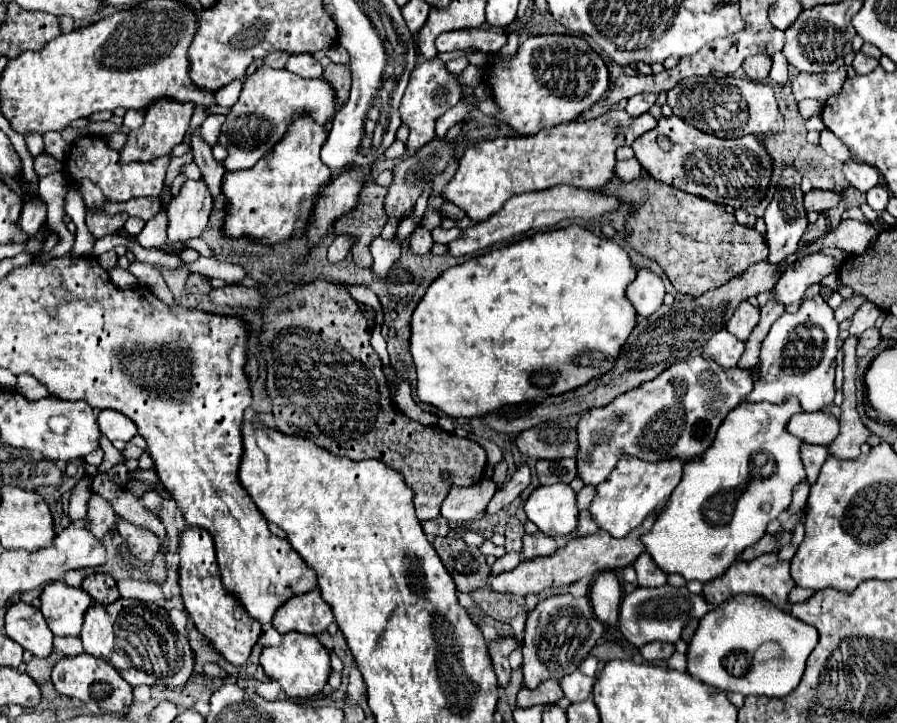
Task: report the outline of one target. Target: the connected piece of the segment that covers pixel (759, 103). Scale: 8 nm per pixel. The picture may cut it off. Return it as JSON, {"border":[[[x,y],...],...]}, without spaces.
{"border":[[[714,75],[692,77],[680,81],[672,91],[668,91],[668,103],[674,113],[686,123],[692,123],[704,133],[720,135],[726,139],[736,139],[750,133],[766,137],[784,129],[784,119],[774,97],[774,89],[768,83]]]}

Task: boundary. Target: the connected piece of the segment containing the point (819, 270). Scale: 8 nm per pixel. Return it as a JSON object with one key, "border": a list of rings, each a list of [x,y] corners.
{"border":[[[808,253],[804,257],[798,257],[778,279],[772,297],[780,299],[784,305],[800,303],[810,285],[820,283],[830,273],[836,273],[840,265],[842,263],[838,259],[826,257],[822,253]]]}

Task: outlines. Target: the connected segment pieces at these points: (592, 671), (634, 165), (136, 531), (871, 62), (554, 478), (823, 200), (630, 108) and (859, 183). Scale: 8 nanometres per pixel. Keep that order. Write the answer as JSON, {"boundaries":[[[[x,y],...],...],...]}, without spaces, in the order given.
{"boundaries":[[[[588,655],[588,657],[582,661],[580,671],[582,671],[584,675],[588,675],[588,677],[594,677],[594,675],[598,673],[598,659],[596,659],[594,655]]],[[[636,157],[616,163],[616,175],[618,175],[622,181],[634,181],[634,179],[640,177],[640,173],[642,173],[642,165],[638,163]]],[[[120,519],[118,525],[116,525],[116,531],[128,541],[132,555],[136,555],[140,561],[148,563],[148,561],[152,561],[154,555],[158,553],[160,539],[158,539],[154,533],[150,533],[148,529],[136,527],[136,525]]],[[[858,51],[858,55],[856,55],[856,59],[854,59],[854,69],[856,69],[856,73],[860,73],[860,75],[866,75],[866,73],[870,73],[870,71],[874,71],[876,67],[878,67],[878,59],[874,59],[874,57],[868,57],[868,55],[864,55],[862,51]]],[[[556,459],[556,461],[538,461],[536,475],[542,485],[570,483],[576,477],[576,459]]],[[[812,189],[804,195],[804,207],[806,211],[828,211],[836,207],[842,201],[842,195],[836,191],[824,191],[824,189]]],[[[644,93],[634,95],[632,99],[628,99],[626,111],[628,111],[630,117],[638,117],[638,115],[646,113],[656,103],[656,99],[658,99],[658,95],[644,95]]],[[[846,161],[844,163],[844,175],[850,181],[850,185],[858,191],[868,191],[880,183],[880,173],[876,167],[858,163],[858,161]]]]}

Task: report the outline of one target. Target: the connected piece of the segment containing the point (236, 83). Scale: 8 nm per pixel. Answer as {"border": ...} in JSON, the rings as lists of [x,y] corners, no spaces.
{"border":[[[234,80],[224,88],[216,91],[216,104],[222,107],[232,107],[238,100],[242,87],[241,80]]]}

